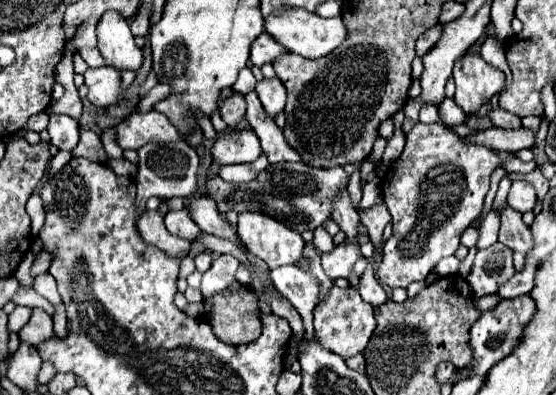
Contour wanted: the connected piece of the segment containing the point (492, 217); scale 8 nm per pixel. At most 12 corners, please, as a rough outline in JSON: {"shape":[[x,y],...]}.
{"shape":[[489,211],[481,221],[475,247],[485,249],[497,241],[499,217]]}

